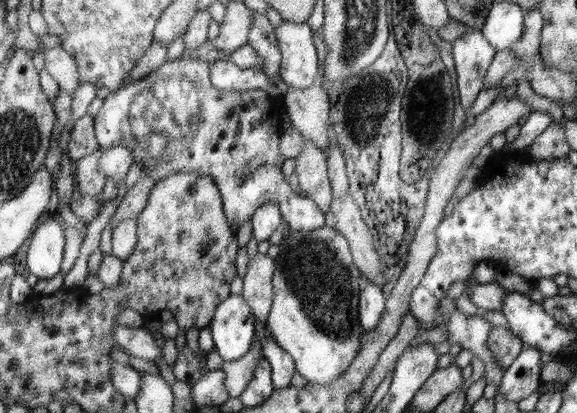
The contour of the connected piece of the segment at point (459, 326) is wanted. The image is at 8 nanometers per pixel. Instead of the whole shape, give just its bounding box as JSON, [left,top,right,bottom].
[445,308,505,389]

